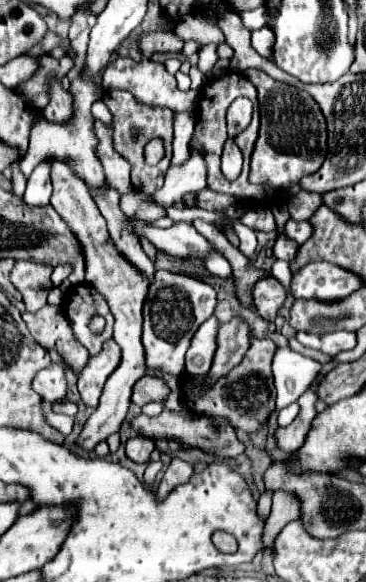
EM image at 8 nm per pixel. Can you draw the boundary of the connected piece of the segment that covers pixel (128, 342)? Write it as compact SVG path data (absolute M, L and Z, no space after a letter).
M51 161L51 183L53 183L53 209L63 217L63 221L69 225L69 229L79 237L79 245L83 249L83 259L87 261L85 269L85 283L95 287L109 303L111 313L115 317L115 331L113 339L121 347L121 361L115 373L105 383L101 403L95 409L95 413L87 419L83 433L79 435L77 443L85 449L93 449L99 441L105 441L111 433L117 433L121 423L127 417L129 405L131 405L131 395L133 386L139 377L145 375L145 355L143 355L143 345L141 342L143 324L143 301L147 297L149 281L139 273L133 265L129 265L115 249L109 233L107 233L107 221L103 221L103 215L99 213L95 201L91 199L89 189L79 181L67 165L59 161Z

